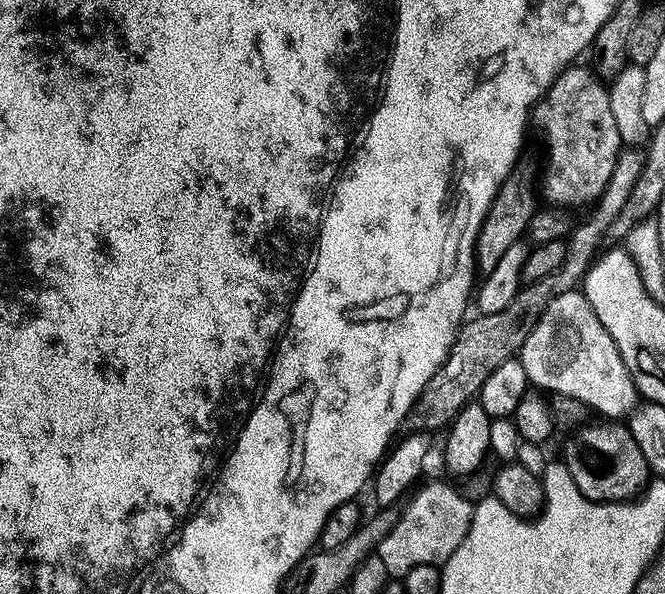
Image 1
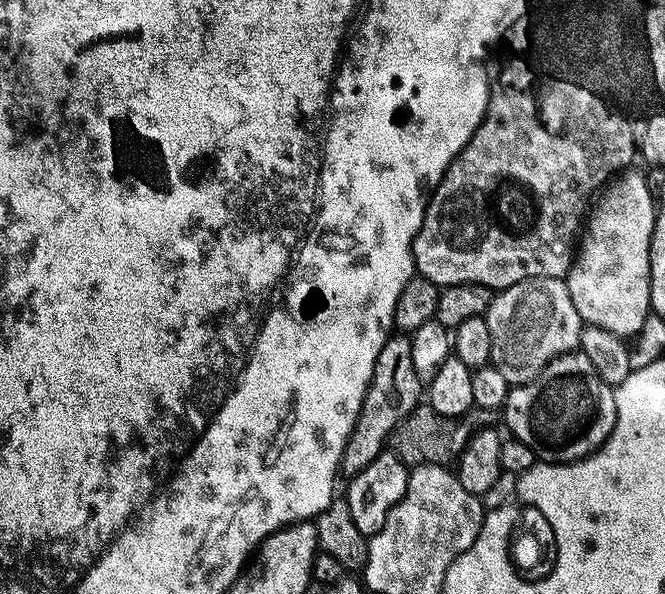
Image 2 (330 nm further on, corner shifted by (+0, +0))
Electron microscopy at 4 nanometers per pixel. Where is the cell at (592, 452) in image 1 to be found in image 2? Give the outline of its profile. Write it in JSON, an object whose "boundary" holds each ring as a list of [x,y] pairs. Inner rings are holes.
{"boundary":[[[582,351],[567,352],[554,358],[528,384],[511,389],[512,413],[508,428],[513,437],[532,448],[537,461],[571,464],[592,455],[608,441],[616,421],[616,394],[594,370],[594,362]]]}

